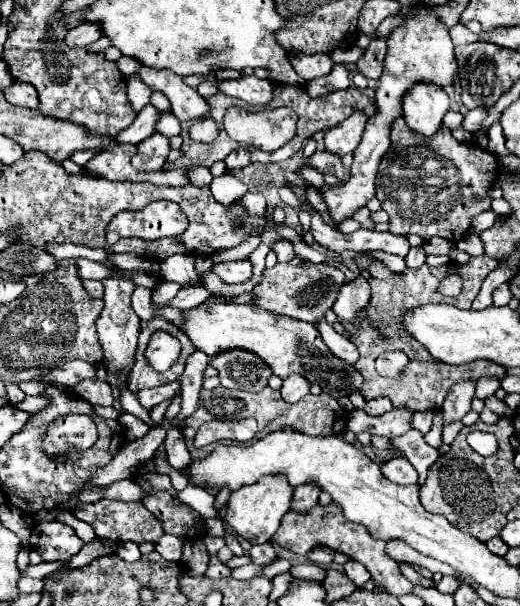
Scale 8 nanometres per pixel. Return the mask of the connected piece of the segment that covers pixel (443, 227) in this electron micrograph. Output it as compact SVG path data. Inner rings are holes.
M402 117L394 121L390 137L392 145L376 177L376 197L390 215L390 231L418 233L426 241L438 235L456 243L478 213L490 211L488 191L498 177L498 159L472 143L458 143L446 127L440 127L432 137L416 135Z

